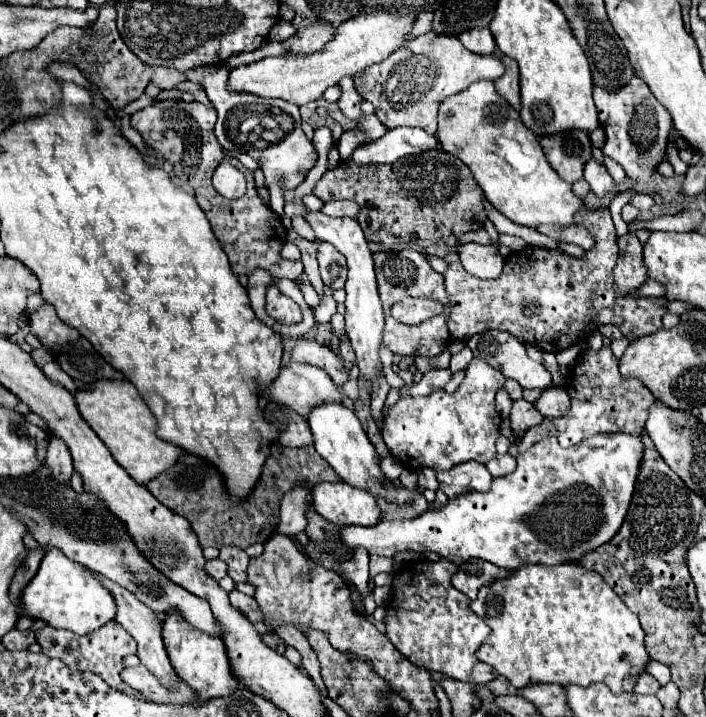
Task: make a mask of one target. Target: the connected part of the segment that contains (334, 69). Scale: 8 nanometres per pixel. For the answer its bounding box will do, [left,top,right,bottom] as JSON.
[229,13,417,105]

